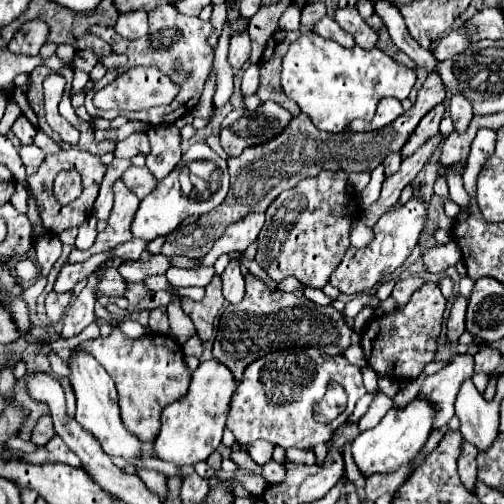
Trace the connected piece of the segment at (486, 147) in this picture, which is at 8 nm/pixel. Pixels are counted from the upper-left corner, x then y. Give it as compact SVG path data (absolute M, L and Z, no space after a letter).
M480 130L472 142L472 150L466 162L466 170L462 174L464 178L464 186L470 196L476 195L476 178L484 166L484 162L490 158L490 154L494 152L494 144L496 144L496 132L494 130Z

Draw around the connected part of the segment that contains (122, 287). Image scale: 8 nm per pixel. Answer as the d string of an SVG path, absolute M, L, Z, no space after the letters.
M106 268L104 276L100 278L98 286L96 286L96 298L100 296L124 296L126 292L126 282L124 278L120 276L120 272L116 268Z

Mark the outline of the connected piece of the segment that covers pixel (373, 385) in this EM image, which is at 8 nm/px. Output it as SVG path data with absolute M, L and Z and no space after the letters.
M366 365L362 368L363 383L367 392L375 392L379 390L377 374Z

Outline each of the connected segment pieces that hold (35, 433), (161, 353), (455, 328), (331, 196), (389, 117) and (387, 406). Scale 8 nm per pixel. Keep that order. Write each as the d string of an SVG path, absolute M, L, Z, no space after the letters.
M50 414L40 416L40 420L38 420L36 426L32 428L32 442L36 442L38 446L42 446L42 444L46 444L52 436L56 436L54 426L52 426L52 416L50 416Z
M114 326L108 336L86 340L78 346L78 350L92 354L112 376L120 398L124 426L142 442L154 442L160 432L160 414L164 406L182 398L190 384L190 370L184 364L184 354L176 340L160 334L148 334L132 340Z
M458 294L458 298L454 300L452 308L450 308L450 316L448 316L448 328L446 328L446 334L448 334L448 340L450 342L456 342L462 332L464 332L464 314L466 314L466 304L468 300Z
M320 172L314 178L302 180L296 188L282 192L268 206L254 260L274 282L296 276L304 286L324 288L328 284L330 274L350 246L348 230L354 222L350 204L356 204L356 200L346 192L346 178L344 172Z
M384 98L378 104L376 116L372 118L372 122L352 122L350 130L352 132L372 132L372 130L380 130L384 126L388 126L390 122L394 122L400 114L402 114L402 104L396 98Z
M378 394L372 404L370 405L367 413L358 422L360 431L365 431L376 426L384 415L392 408L393 399L384 395Z

